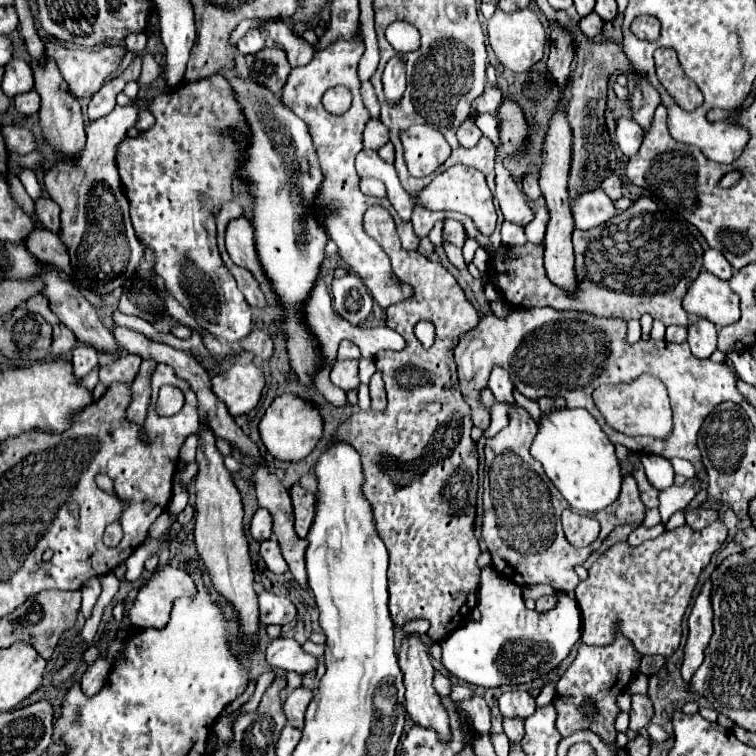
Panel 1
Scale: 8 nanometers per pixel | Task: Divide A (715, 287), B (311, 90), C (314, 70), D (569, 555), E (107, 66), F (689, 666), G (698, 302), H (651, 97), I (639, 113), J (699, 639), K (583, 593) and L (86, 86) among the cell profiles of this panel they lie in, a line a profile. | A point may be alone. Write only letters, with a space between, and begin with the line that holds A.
A G
B C
D
E L
F J
H I
K

